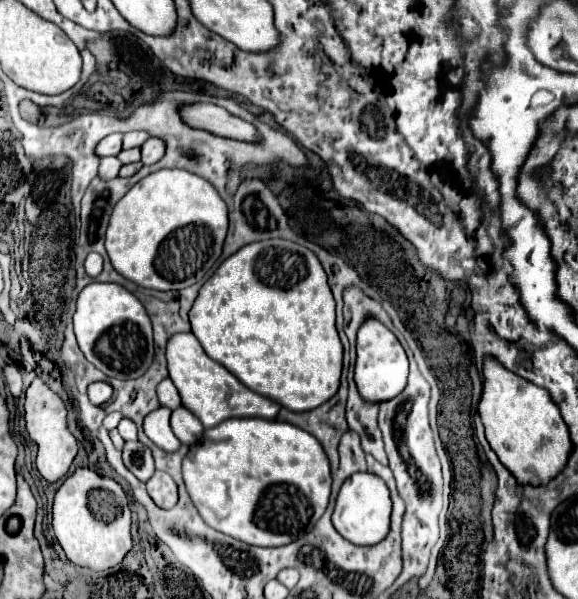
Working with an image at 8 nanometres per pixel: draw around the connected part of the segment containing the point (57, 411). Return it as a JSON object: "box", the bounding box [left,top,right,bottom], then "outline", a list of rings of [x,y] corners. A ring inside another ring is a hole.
{"box":[26,379,78,481],"outline":[[[34,379],[32,385],[26,389],[26,429],[30,433],[30,437],[36,441],[38,445],[38,457],[36,457],[36,467],[40,471],[40,475],[48,481],[58,481],[62,479],[68,471],[70,465],[78,453],[78,441],[76,437],[68,431],[66,425],[66,405],[64,401],[42,381],[42,379]]]}

